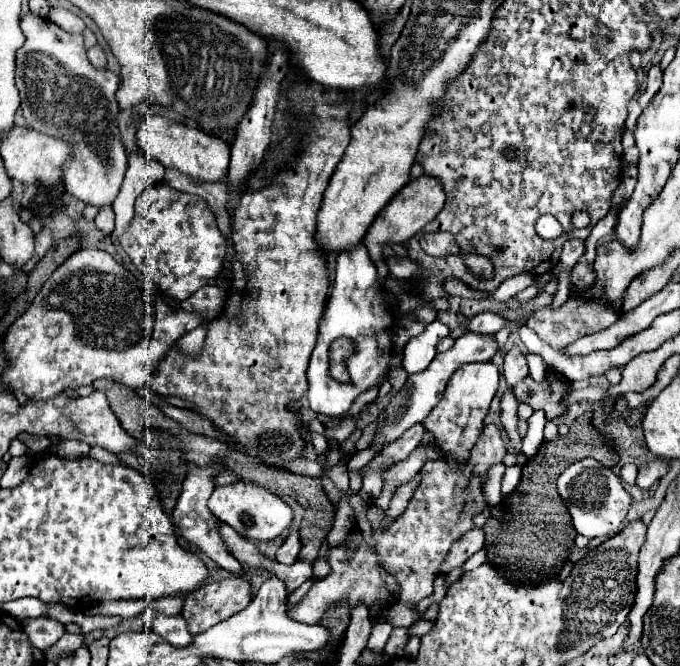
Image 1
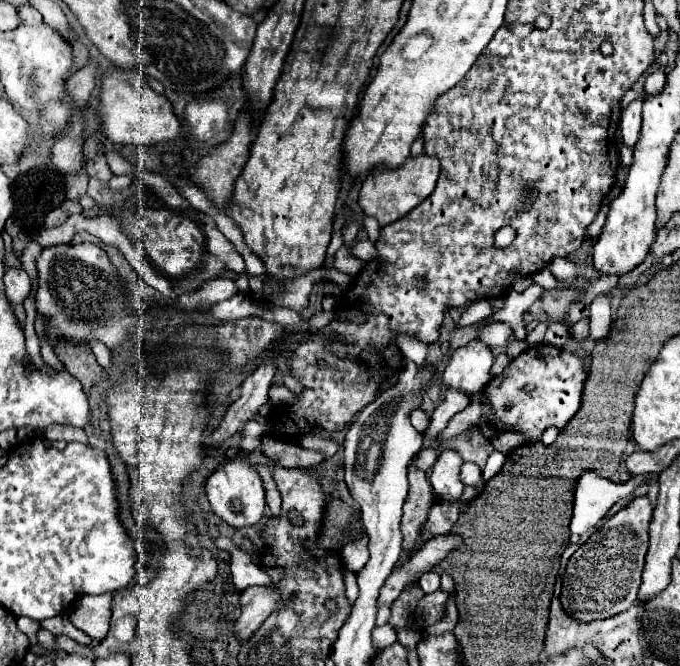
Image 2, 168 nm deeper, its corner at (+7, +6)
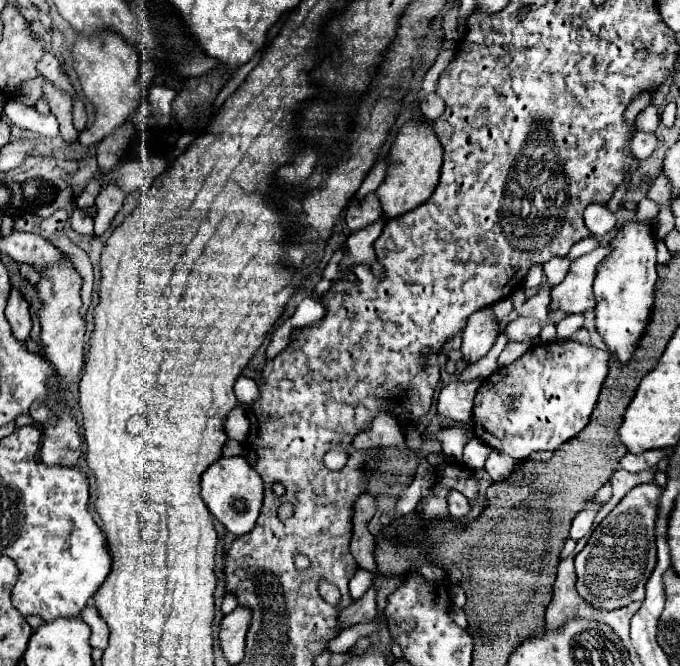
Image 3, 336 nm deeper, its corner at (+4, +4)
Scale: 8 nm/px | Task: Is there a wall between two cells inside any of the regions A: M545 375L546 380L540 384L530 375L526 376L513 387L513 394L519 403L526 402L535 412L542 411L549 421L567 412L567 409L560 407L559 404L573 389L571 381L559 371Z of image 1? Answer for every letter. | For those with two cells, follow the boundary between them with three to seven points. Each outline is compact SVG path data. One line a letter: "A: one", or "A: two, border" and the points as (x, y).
A: one

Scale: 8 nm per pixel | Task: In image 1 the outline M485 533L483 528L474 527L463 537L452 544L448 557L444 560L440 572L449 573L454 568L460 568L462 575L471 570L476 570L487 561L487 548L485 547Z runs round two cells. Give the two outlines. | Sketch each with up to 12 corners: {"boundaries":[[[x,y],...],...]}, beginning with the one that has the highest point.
{"boundaries":[[[474,527],[452,544],[440,572],[446,575],[485,547]],[[483,547],[464,562],[462,575],[482,566],[487,561]]]}

